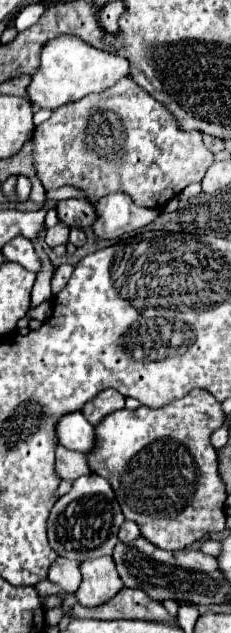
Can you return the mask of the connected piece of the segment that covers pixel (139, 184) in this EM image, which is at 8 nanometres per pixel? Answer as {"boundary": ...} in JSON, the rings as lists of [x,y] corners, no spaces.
{"boundary":[[[131,76],[115,82],[107,92],[89,94],[79,102],[55,108],[49,120],[39,124],[33,132],[33,166],[37,178],[45,190],[55,190],[61,186],[75,186],[89,194],[91,202],[111,192],[125,192],[133,198],[137,206],[163,208],[167,200],[175,198],[191,182],[201,182],[207,168],[213,164],[213,154],[203,146],[201,134],[197,130],[183,132],[177,126],[175,116],[149,92],[135,84]]]}

